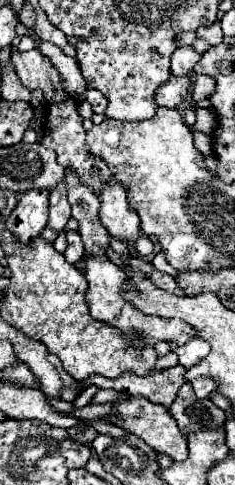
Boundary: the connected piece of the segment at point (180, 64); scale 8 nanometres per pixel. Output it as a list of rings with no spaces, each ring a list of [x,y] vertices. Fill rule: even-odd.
[[[181,47],[173,53],[173,59],[171,59],[171,71],[175,77],[189,77],[195,63],[201,59],[201,55],[197,55],[193,51],[193,47]]]

